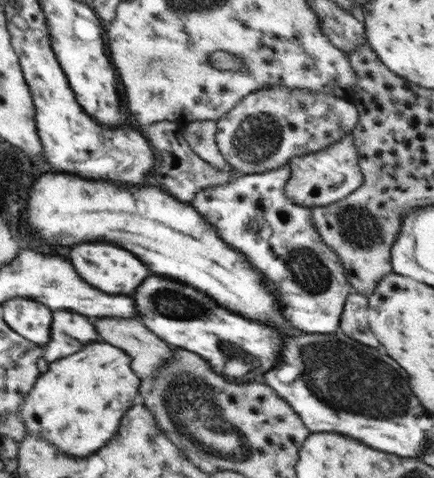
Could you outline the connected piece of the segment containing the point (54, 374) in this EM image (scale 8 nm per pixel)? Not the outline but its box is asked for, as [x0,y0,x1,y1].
[19,342,142,461]

